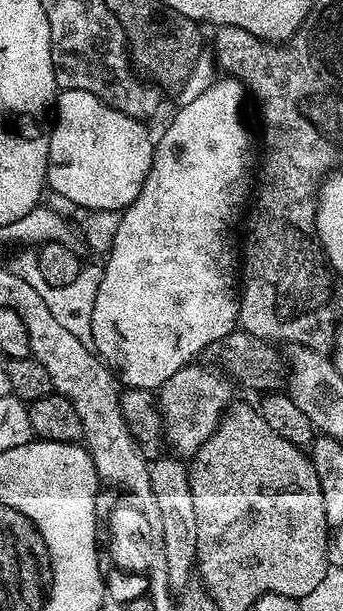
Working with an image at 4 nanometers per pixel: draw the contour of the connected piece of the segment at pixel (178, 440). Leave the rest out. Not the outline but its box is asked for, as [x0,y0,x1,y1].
[158,362,233,458]

